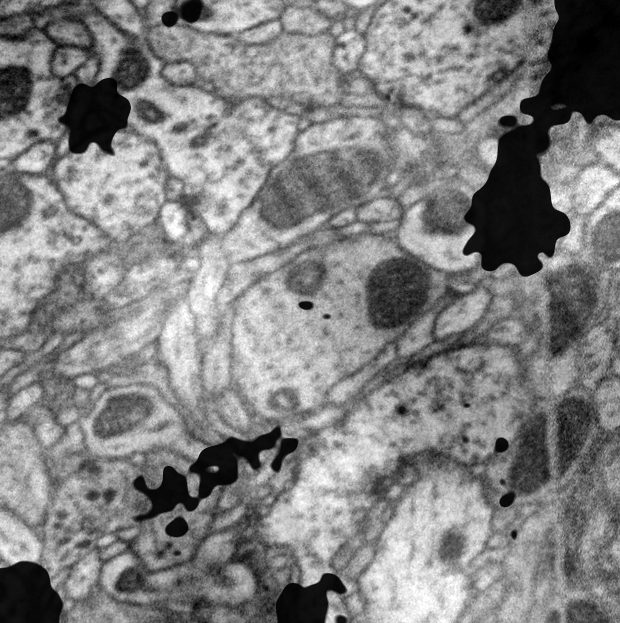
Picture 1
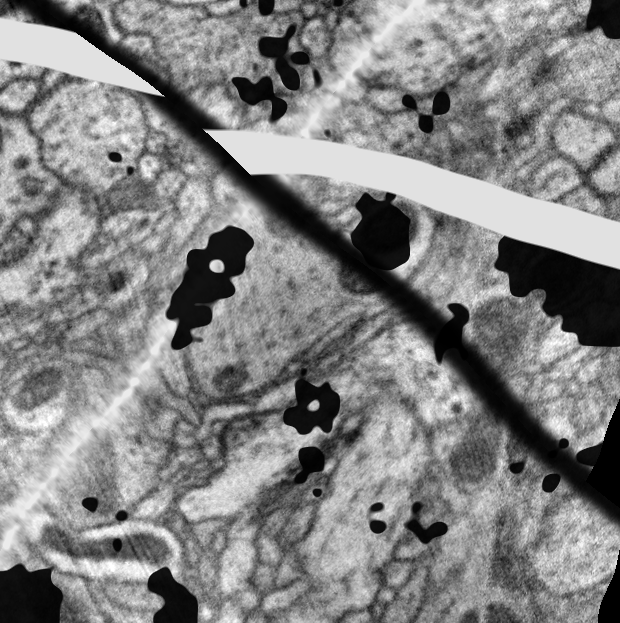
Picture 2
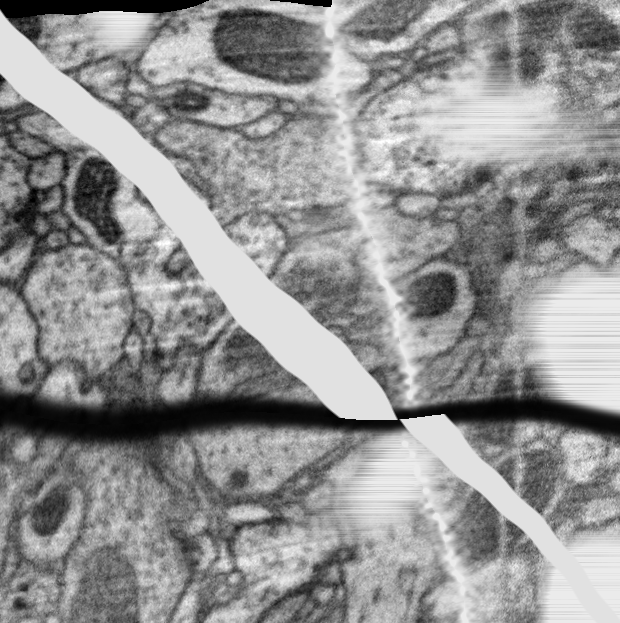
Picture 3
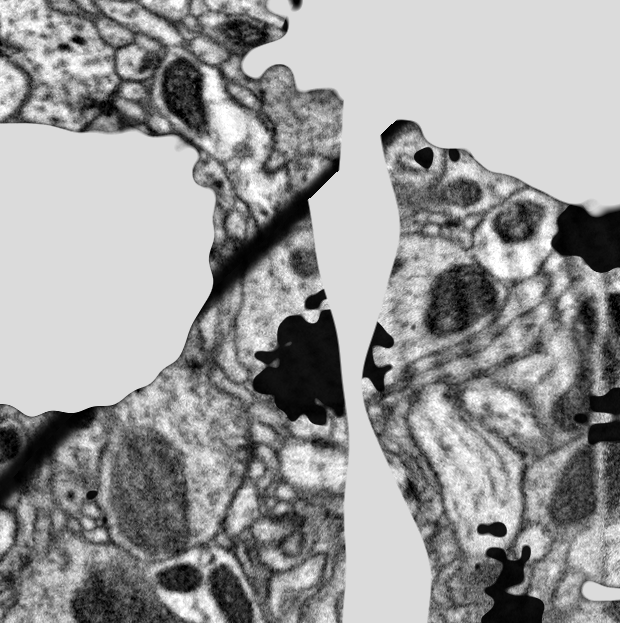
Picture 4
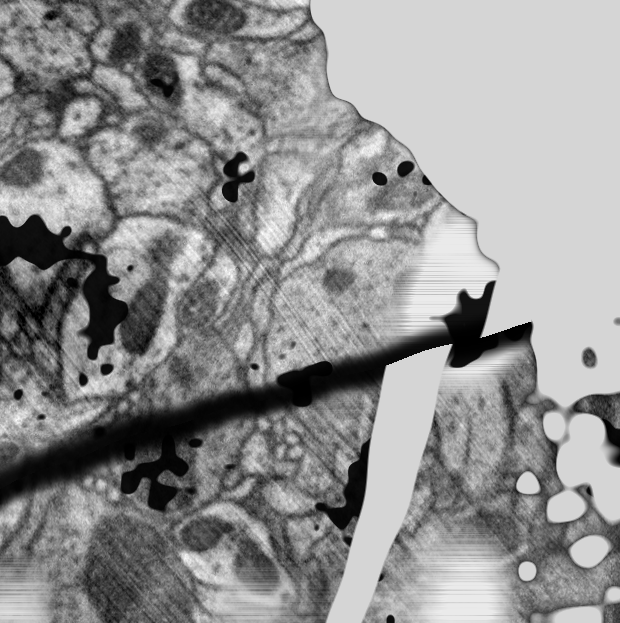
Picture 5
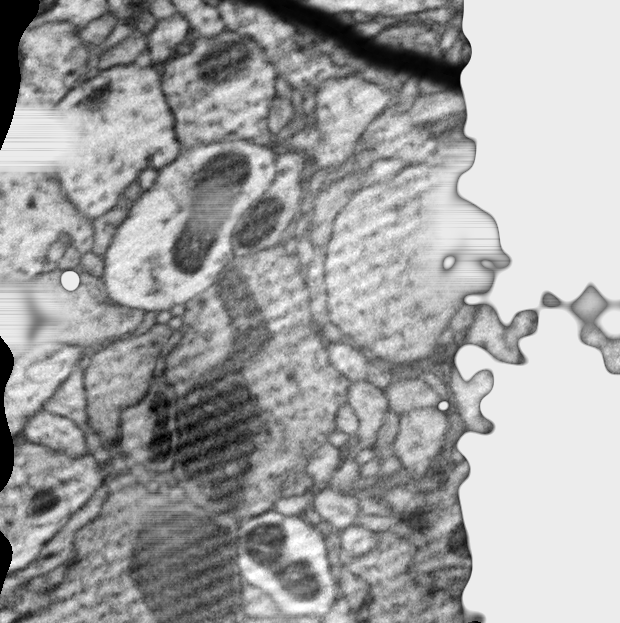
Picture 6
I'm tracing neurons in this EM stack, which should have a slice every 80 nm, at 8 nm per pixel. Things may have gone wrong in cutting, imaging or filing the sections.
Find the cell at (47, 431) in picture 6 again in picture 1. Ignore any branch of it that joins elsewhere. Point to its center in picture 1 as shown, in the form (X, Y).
(4, 530)

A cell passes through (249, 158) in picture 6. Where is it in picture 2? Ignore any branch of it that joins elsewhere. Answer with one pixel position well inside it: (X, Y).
(46, 274)

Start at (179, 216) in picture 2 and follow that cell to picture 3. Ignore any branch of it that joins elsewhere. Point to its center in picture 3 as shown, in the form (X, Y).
(178, 388)

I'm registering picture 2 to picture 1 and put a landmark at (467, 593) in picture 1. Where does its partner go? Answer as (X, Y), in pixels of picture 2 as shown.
(391, 578)

